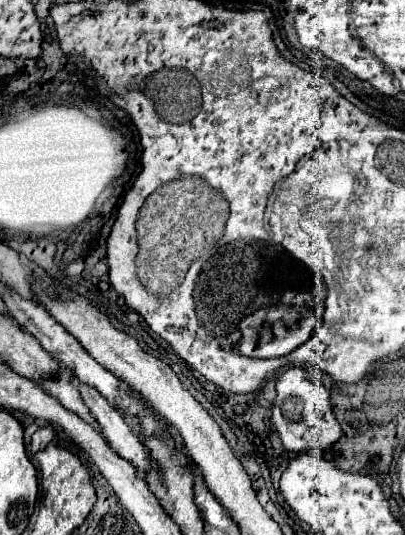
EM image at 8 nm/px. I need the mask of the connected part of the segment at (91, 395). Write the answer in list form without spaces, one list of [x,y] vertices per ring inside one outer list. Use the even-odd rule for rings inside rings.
[[[78,384],[78,390],[82,394],[82,400],[86,402],[88,410],[94,414],[94,418],[100,422],[102,426],[102,434],[106,436],[108,444],[124,458],[130,460],[132,464],[138,464],[138,468],[142,472],[146,472],[150,456],[146,446],[142,446],[142,442],[138,440],[136,432],[124,422],[124,418],[120,416],[120,412],[110,406],[110,402],[106,402],[106,398],[102,398],[102,394],[98,394],[98,390],[94,390],[92,386],[86,384]]]

